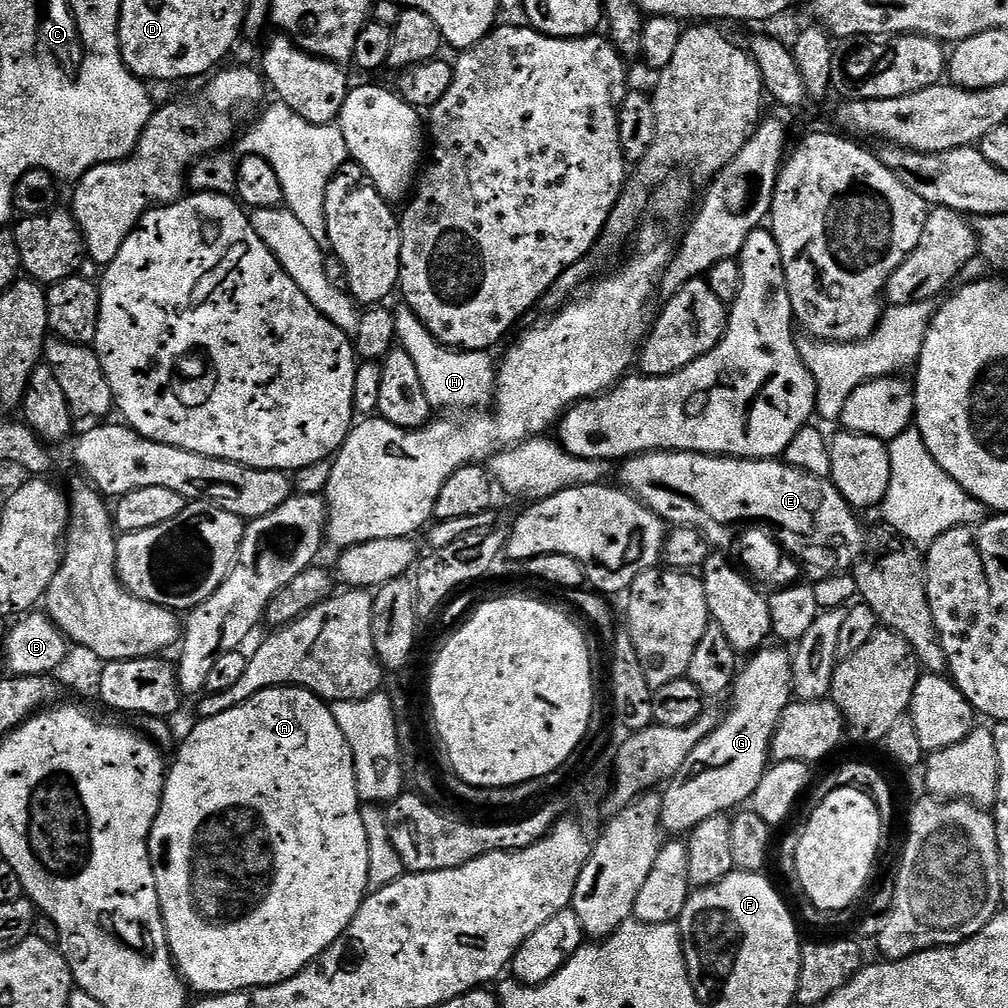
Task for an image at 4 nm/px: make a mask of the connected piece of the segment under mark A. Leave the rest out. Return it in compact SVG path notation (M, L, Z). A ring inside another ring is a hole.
M291 686L267 688L258 694L254 694L246 702L242 702L238 706L226 710L226 714L218 714L209 720L200 720L197 725L197 728L189 734L188 741L181 746L180 753L176 756L176 761L173 764L171 761L170 767L167 769L164 781L164 801L160 804L158 818L154 818L154 826L150 830L150 838L148 839L148 853L152 859L154 882L158 890L158 902L162 910L164 929L168 935L168 945L172 951L172 959L175 960L176 967L180 969L180 975L184 977L187 987L193 993L200 992L196 994L220 996L224 992L241 992L247 988L269 988L272 984L281 984L283 980L296 976L311 960L316 959L317 956L321 956L335 940L343 936L345 930L350 926L354 914L358 914L360 903L364 901L365 895L368 892L370 854L368 853L368 843L366 842L366 826L362 826L362 814L360 813L362 801L358 794L358 786L356 785L354 754L346 742L346 734L342 734L342 730L334 718L331 707L321 700L320 697L313 694L313 692L307 692L305 688L293 688Z

